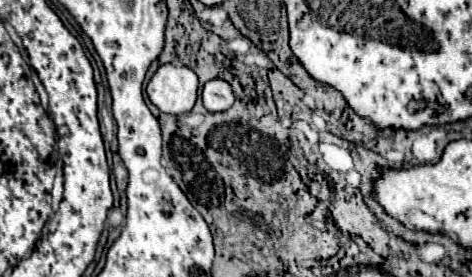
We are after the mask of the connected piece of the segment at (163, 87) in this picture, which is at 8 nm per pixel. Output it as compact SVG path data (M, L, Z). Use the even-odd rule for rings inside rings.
M165 63L151 77L147 95L163 113L183 115L189 113L197 101L197 85L199 79L193 69Z

